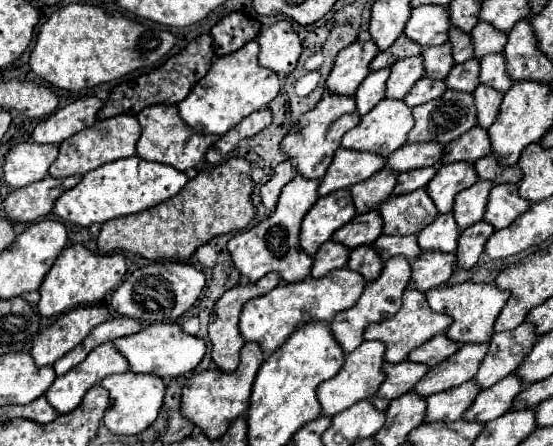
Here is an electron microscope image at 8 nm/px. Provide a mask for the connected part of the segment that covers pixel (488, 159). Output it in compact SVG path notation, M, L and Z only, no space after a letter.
M485 155L483 159L475 161L475 169L479 173L479 179L489 179L493 183L519 183L523 173L519 167L503 167L497 163L493 155Z

